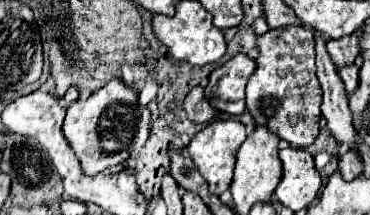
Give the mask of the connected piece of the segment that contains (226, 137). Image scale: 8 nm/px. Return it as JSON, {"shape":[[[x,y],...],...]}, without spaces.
{"shape":[[[226,119],[226,121],[214,121],[210,125],[206,125],[202,131],[198,131],[192,141],[188,143],[188,153],[192,157],[192,161],[196,163],[196,169],[200,171],[200,175],[206,179],[206,183],[210,185],[210,191],[214,195],[224,193],[230,183],[232,183],[232,175],[234,175],[234,163],[236,163],[236,151],[238,147],[244,143],[246,139],[246,131],[244,125],[238,119]]]}

